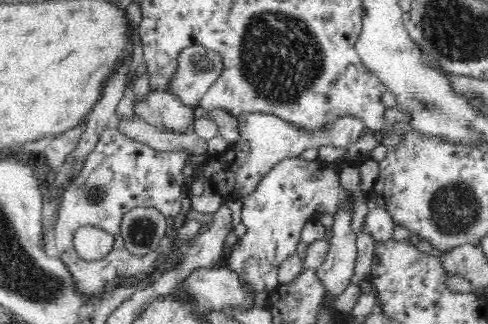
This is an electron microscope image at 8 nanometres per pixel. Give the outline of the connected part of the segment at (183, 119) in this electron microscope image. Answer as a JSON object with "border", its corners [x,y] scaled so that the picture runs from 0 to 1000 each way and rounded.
{"border":[[[309,262],[295,306],[270,324],[275,349],[293,361],[303,380],[330,392],[338,404],[375,410],[393,401],[404,346],[383,336],[340,269]]]}

